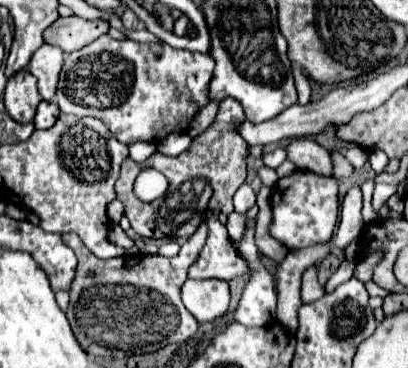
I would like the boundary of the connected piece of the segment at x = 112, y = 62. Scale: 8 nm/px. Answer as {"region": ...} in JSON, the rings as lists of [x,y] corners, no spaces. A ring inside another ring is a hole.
{"region":[[[101,35],[79,51],[65,55],[57,85],[61,113],[91,115],[101,119],[111,135],[125,145],[135,141],[161,141],[169,133],[189,127],[193,115],[207,105],[207,87],[215,61],[205,53],[173,49],[169,45],[145,45],[117,41]]]}

